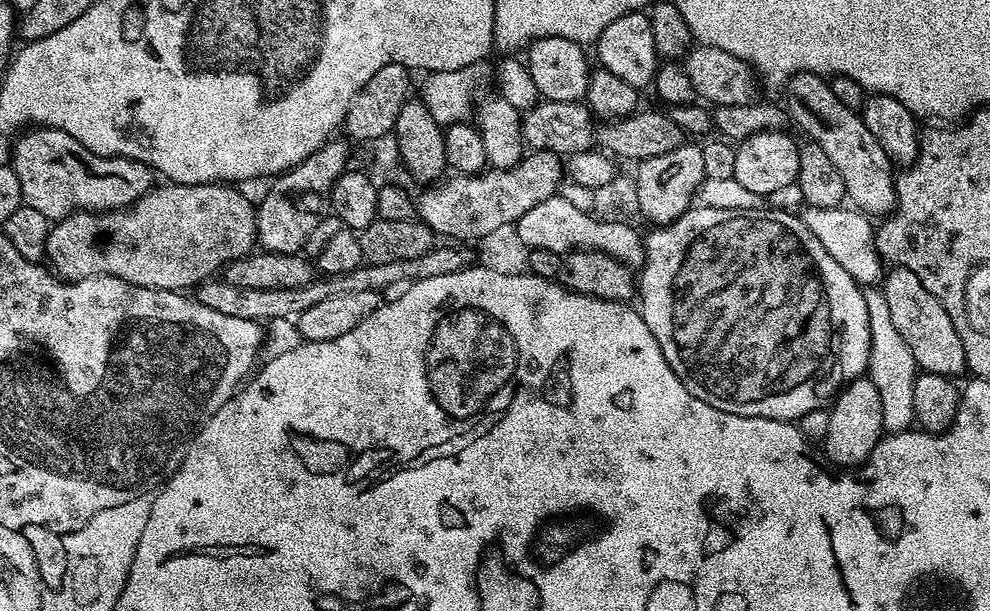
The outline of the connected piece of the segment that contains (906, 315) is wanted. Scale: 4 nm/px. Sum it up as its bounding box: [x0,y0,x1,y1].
[882,267,968,378]

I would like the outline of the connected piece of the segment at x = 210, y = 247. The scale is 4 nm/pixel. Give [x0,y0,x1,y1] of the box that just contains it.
[69,182,257,292]

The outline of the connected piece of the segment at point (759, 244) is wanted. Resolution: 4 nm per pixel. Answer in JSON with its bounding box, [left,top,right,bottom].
[638,206,871,422]

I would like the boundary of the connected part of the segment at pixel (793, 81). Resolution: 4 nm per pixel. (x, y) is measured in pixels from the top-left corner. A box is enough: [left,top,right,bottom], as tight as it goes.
[786,72,896,218]

